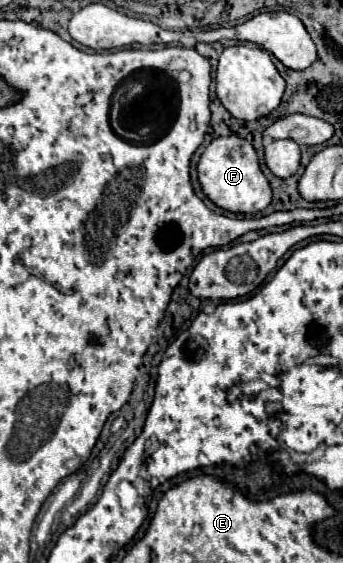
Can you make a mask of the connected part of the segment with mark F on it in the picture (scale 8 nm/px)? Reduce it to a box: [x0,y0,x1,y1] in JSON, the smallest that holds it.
[196,136,272,214]

